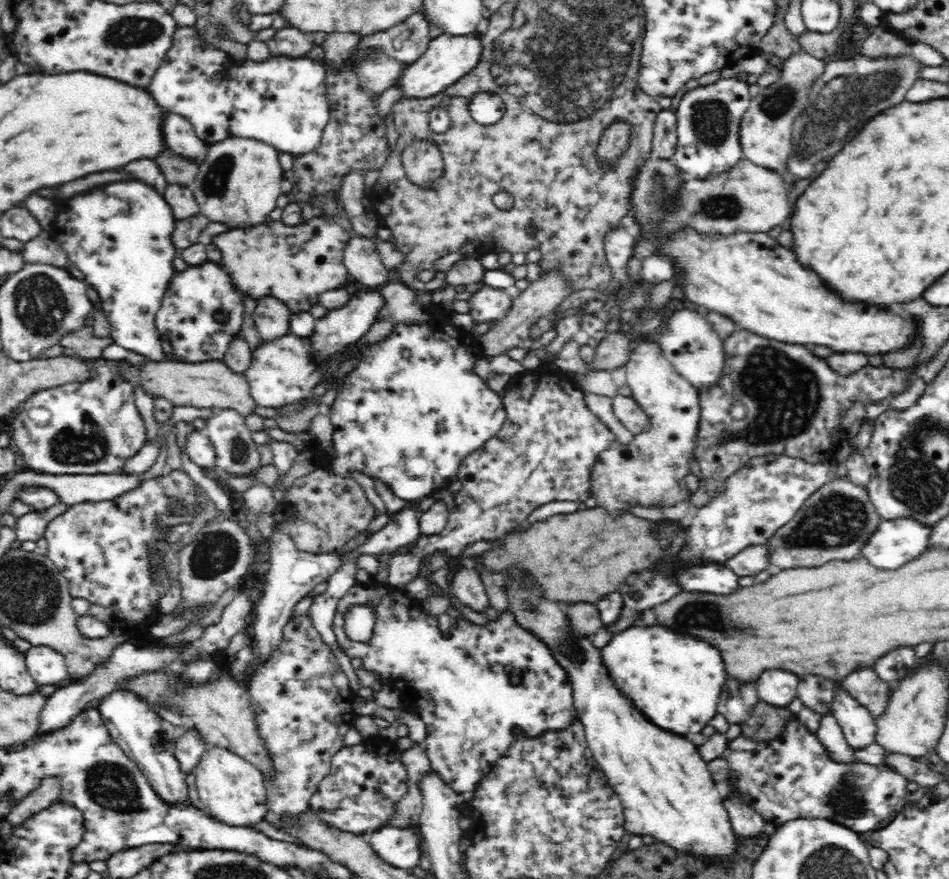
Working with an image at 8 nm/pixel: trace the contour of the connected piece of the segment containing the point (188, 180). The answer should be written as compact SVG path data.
M166 148L156 156L156 162L158 162L158 166L162 169L168 184L182 184L189 187L194 182L200 163L196 159L186 159L184 156L172 154Z

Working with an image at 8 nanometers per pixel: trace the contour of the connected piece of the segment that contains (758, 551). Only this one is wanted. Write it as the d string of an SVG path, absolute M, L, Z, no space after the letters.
M748 545L738 554L721 563L732 569L732 572L738 576L755 576L764 570L773 571L767 556L768 549L765 545Z

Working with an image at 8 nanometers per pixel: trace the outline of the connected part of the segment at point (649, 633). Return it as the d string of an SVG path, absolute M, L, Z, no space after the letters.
M658 624L634 626L618 632L601 648L601 659L611 682L645 717L664 731L685 736L701 732L709 720L717 713L718 698L722 684L726 682L724 664L720 652L710 644L694 638L682 638L674 632L660 628Z

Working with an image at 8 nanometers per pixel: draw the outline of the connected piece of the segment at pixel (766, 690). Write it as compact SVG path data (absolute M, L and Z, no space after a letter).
M768 670L762 672L760 678L754 681L760 701L776 706L788 707L788 704L797 698L796 685L799 678L792 672L782 670Z

